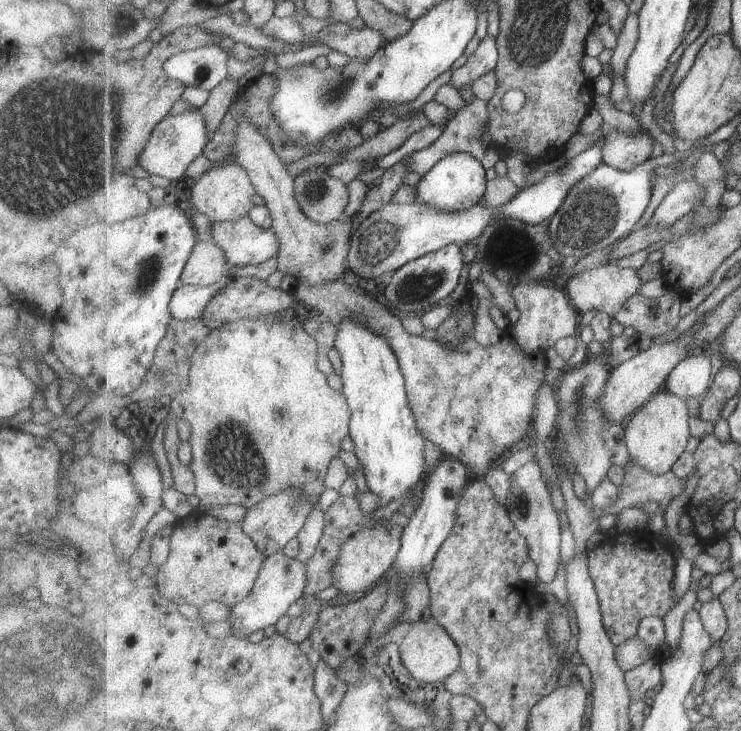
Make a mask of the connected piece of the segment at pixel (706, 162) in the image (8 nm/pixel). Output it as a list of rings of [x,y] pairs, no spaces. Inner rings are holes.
[[[704,151],[695,164],[694,176],[698,183],[706,190],[703,202],[709,207],[717,207],[721,204],[721,194],[725,192],[725,174],[721,160],[713,151]]]

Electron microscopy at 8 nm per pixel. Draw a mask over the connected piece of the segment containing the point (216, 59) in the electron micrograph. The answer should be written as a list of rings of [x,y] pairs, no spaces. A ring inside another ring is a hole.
[[[211,44],[193,51],[174,55],[164,65],[165,73],[185,87],[199,87],[209,94],[229,74],[226,45]]]

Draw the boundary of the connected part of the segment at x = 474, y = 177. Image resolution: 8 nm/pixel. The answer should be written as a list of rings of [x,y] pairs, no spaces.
[[[452,153],[443,158],[415,187],[420,203],[428,203],[443,212],[455,212],[477,205],[486,196],[488,186],[481,161],[468,153]]]

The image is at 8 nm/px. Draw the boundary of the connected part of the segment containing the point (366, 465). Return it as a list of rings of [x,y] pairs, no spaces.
[[[345,319],[336,328],[334,348],[342,359],[342,370],[339,372],[342,394],[347,398],[352,413],[350,438],[355,442],[354,452],[361,462],[367,487],[380,498],[379,506],[383,506],[391,500],[403,498],[408,490],[411,492],[413,486],[417,486],[421,474],[426,472],[424,449],[427,441],[418,428],[406,390],[406,377],[390,341],[352,319]]]

